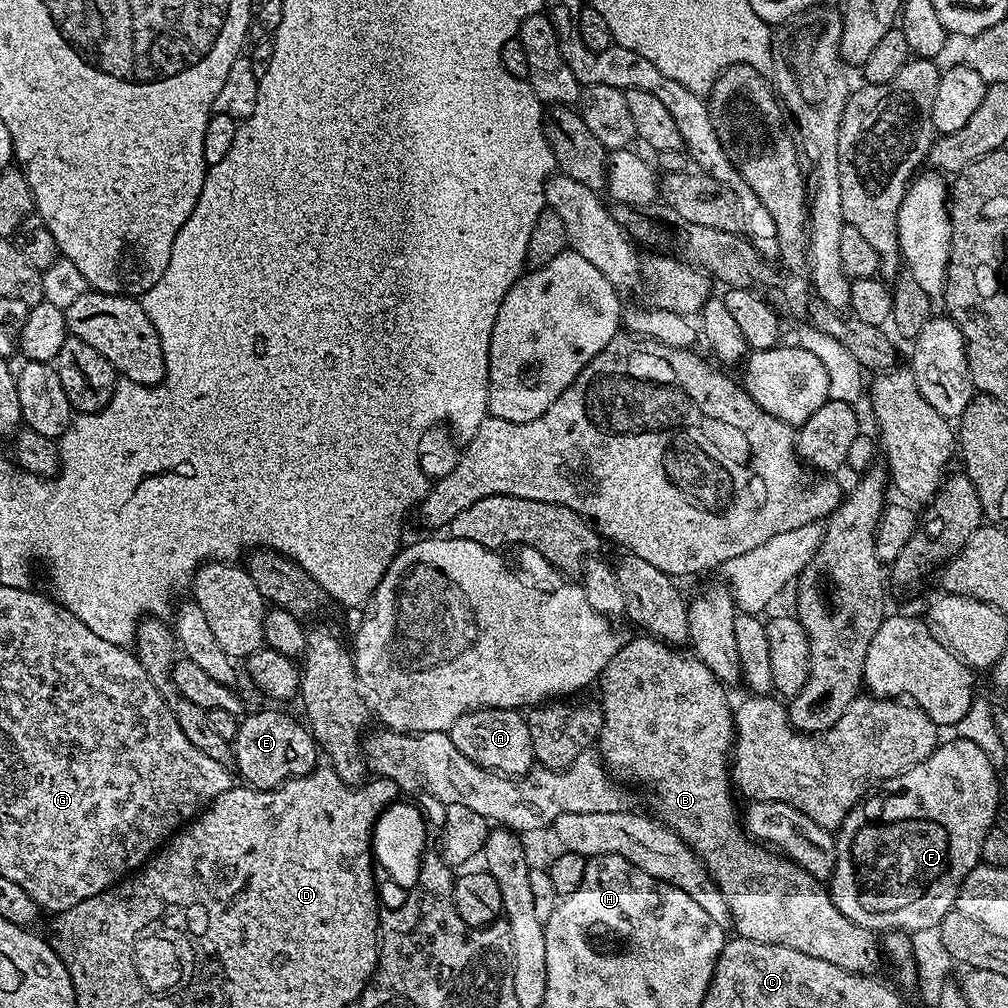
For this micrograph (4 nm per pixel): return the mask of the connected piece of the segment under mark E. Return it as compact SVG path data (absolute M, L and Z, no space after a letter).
M276 708L250 712L240 720L240 729L234 741L234 768L238 776L240 771L240 776L244 779L241 781L245 785L253 788L276 788L282 781L305 776L317 767L318 745L299 719L296 721L294 717L287 716Z

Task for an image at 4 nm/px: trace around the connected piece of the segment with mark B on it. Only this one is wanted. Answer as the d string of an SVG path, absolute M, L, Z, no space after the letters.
M647 634L636 635L640 636L634 637L629 644L628 641L621 643L619 650L614 654L614 658L610 658L610 662L604 667L604 673L600 675L598 681L598 689L600 688L598 707L601 716L604 718L598 741L600 759L604 761L605 765L617 777L629 776L632 780L641 780L642 783L649 784L652 787L652 792L656 795L657 813L655 812L655 815L668 827L676 831L689 844L693 852L700 857L704 867L712 875L712 880L718 886L718 890L726 898L730 924L731 927L736 927L735 935L737 937L753 940L754 942L762 942L763 944L786 946L790 950L800 951L801 954L810 954L810 958L822 958L822 962L830 962L834 966L842 966L842 970L847 972L875 973L877 971L875 969L876 963L882 960L882 944L878 939L877 933L850 922L850 918L846 918L846 914L842 914L842 910L838 910L838 906L832 901L831 891L818 878L811 876L805 868L798 866L793 860L788 859L787 856L777 854L773 849L753 840L742 827L741 821L738 819L738 812L736 816L736 804L732 801L734 785L730 775L730 753L734 748L736 726L734 723L733 705L731 703L728 705L729 689L721 684L718 678L714 678L714 674L710 674L710 670L706 670L704 663L695 654L689 654L687 651L684 653L684 650L681 650L679 647L666 644L663 640L657 640L654 636Z

